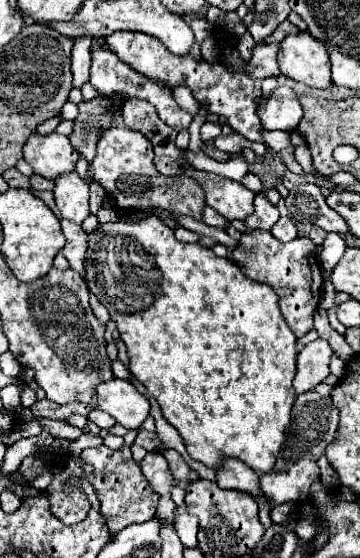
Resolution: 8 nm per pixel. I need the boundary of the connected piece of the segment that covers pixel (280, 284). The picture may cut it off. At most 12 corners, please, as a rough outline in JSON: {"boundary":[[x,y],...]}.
{"boundary":[[248,230],[234,260],[302,338],[324,284],[310,238]]}

